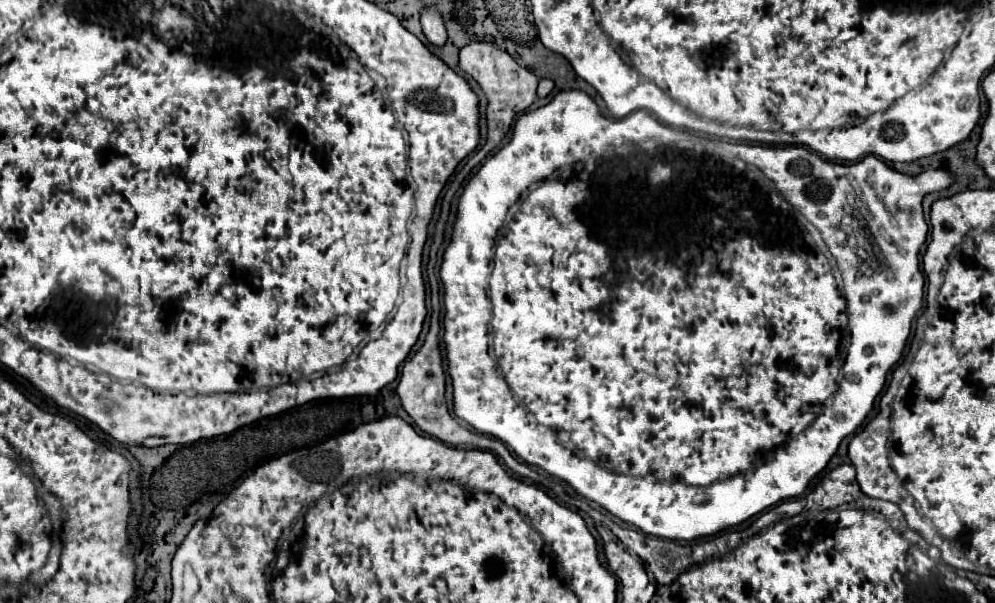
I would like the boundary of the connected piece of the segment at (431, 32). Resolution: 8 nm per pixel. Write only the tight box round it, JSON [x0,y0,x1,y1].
[421,8,447,46]

